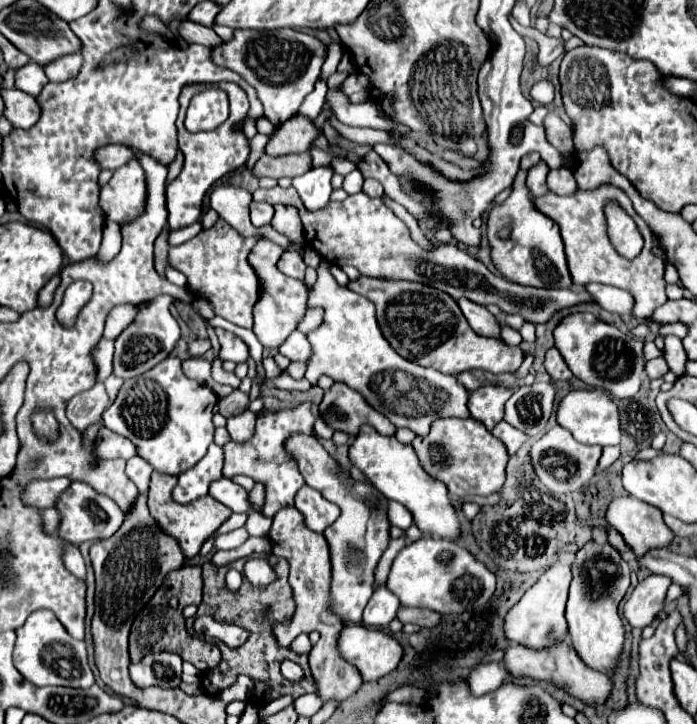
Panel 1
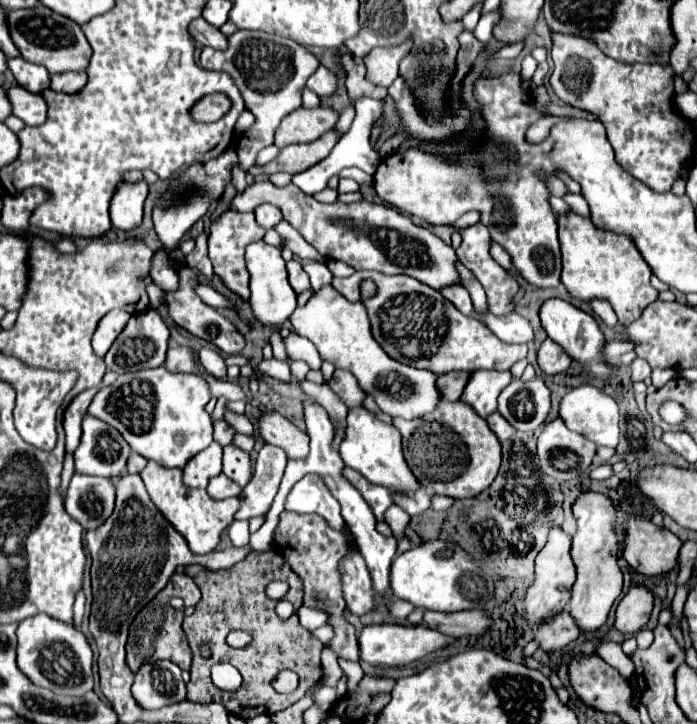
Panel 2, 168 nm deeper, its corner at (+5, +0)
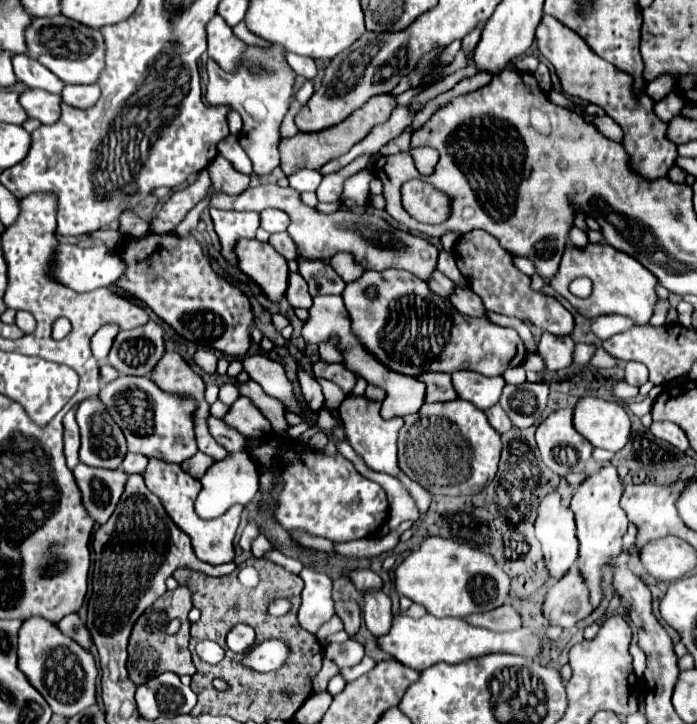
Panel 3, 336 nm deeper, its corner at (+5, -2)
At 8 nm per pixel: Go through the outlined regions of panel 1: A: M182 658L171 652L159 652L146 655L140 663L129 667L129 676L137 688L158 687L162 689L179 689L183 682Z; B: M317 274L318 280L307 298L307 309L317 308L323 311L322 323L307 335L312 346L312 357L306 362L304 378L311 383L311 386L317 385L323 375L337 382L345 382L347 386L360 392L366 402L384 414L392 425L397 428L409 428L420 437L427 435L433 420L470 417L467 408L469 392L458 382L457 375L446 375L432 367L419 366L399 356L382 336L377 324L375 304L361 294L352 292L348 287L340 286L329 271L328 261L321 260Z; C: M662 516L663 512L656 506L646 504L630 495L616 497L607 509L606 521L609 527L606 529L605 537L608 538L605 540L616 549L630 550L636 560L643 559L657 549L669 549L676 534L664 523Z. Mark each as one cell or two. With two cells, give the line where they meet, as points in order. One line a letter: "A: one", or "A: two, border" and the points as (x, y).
A: one
B: one
C: two, border (609, 527), (612, 527), (621, 536), (627, 548)

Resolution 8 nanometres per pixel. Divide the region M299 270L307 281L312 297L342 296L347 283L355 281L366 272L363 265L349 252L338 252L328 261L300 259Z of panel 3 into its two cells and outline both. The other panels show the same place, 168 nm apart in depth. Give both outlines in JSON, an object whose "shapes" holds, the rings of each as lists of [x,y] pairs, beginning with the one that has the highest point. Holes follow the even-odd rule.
{"shapes":[[[[338,252],[338,254],[328,260],[328,263],[345,280],[345,283],[355,281],[366,272],[363,265],[357,262],[353,254],[349,252]]],[[[300,259],[299,270],[307,281],[312,297],[318,295],[342,296],[347,283],[335,272],[335,269],[325,260]]]]}

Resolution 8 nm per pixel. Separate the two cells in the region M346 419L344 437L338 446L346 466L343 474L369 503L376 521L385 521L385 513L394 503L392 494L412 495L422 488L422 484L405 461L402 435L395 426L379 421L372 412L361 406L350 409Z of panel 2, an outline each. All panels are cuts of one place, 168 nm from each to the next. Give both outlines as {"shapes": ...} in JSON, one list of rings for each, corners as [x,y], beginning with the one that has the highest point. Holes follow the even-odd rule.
{"shapes":[[[[358,406],[348,411],[343,440],[338,446],[343,463],[360,472],[369,482],[385,487],[392,494],[412,495],[422,484],[405,461],[402,435],[397,428],[379,421],[367,408]]],[[[344,468],[343,474],[350,480],[353,487],[359,490],[365,501],[369,503],[376,521],[385,521],[385,513],[394,503],[392,493],[385,487],[369,482],[367,478],[353,468]]]]}

